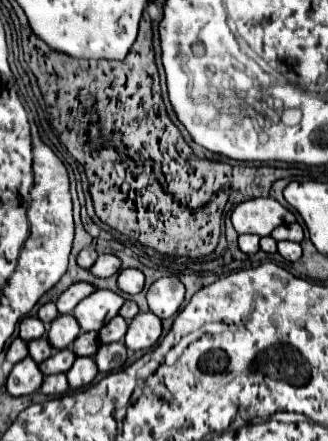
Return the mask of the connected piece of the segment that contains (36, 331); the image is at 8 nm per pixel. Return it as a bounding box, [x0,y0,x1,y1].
[20,317,44,343]

